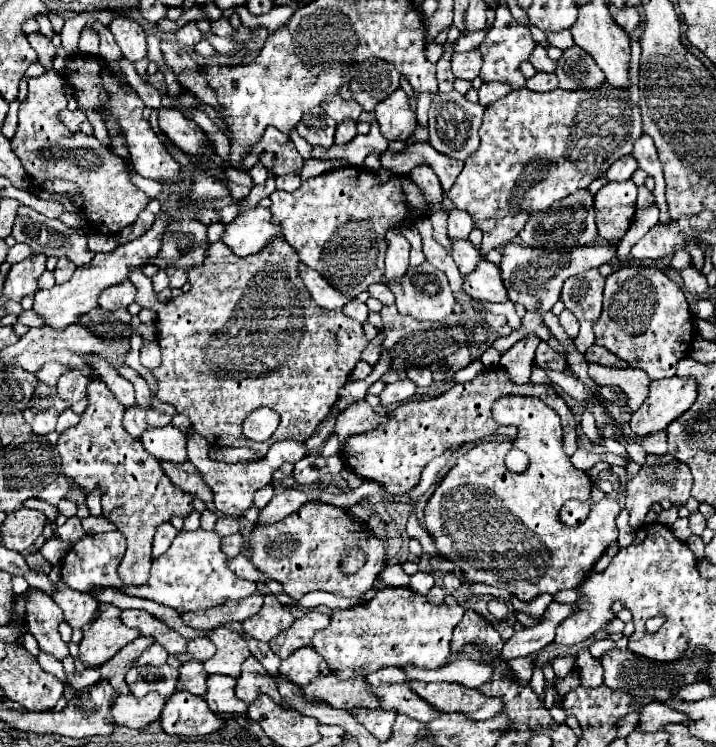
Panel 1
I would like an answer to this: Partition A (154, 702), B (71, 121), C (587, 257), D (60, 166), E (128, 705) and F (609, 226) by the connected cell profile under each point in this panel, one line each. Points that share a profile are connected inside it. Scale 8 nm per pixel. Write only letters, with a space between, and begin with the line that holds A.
A E
B
C
D
F

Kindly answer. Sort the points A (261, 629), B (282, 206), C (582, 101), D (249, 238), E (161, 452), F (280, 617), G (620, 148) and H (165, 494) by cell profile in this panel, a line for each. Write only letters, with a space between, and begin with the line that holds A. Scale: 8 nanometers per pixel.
A F
B
C G
D
E
H

